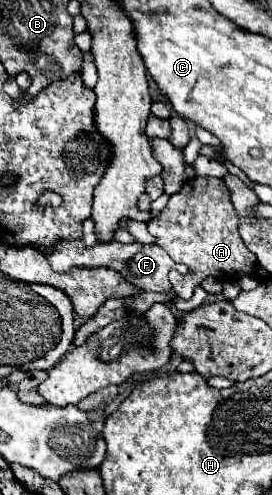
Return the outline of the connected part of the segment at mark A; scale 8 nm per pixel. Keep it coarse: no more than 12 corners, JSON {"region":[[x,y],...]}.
{"region":[[194,177],[148,223],[184,285],[254,273],[230,189]]}

